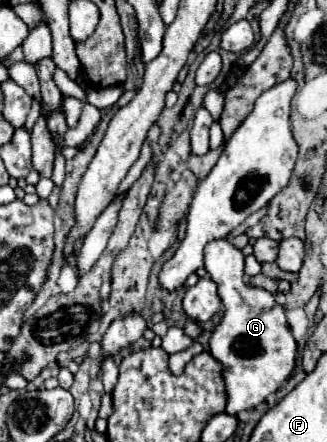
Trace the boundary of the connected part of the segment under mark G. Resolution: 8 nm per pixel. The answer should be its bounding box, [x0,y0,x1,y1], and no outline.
[205,238,297,414]

